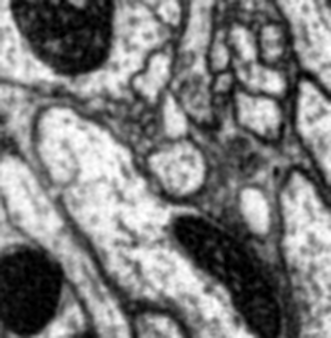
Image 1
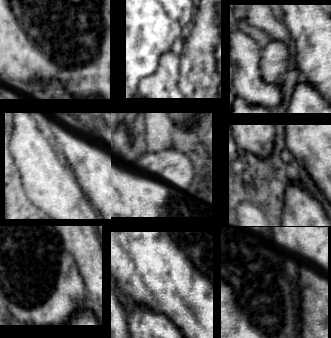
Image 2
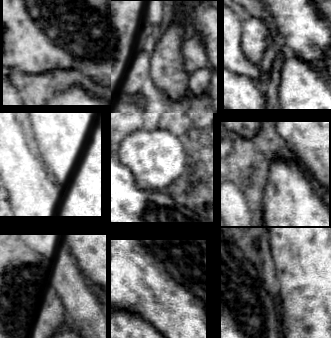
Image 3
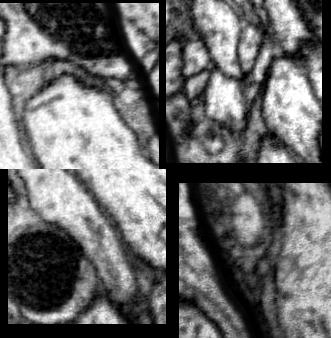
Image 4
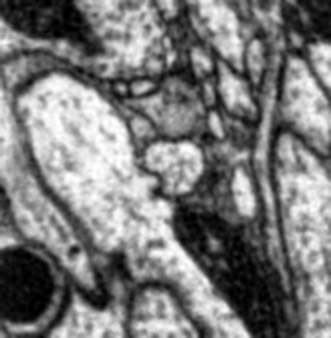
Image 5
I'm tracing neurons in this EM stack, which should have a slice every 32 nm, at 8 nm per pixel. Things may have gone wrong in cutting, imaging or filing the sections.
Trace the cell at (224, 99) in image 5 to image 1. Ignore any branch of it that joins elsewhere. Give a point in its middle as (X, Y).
(260, 114)

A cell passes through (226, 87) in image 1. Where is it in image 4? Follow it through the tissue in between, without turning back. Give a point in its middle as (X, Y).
(195, 86)

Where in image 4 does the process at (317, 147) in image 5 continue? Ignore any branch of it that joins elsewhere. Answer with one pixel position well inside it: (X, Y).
(287, 105)

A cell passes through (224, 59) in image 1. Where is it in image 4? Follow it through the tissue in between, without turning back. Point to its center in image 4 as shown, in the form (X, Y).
(196, 57)

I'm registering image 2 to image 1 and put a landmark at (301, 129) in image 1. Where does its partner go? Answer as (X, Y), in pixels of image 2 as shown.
(294, 146)

